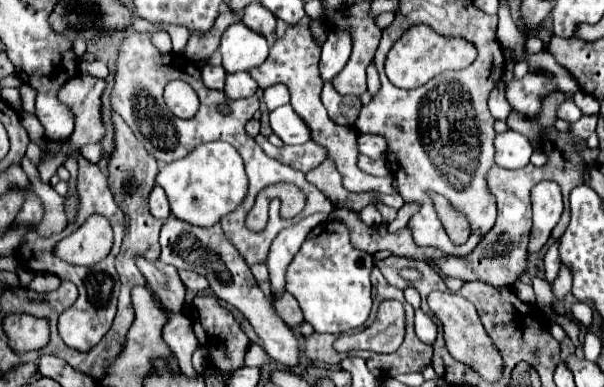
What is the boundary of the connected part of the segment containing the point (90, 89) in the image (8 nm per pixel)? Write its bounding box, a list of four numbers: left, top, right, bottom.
[37,75,107,183]

